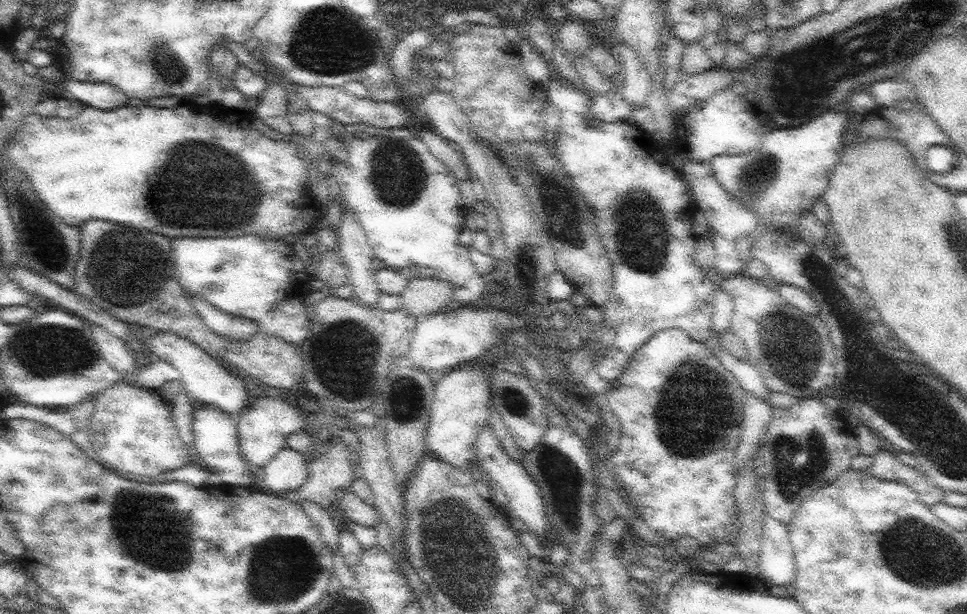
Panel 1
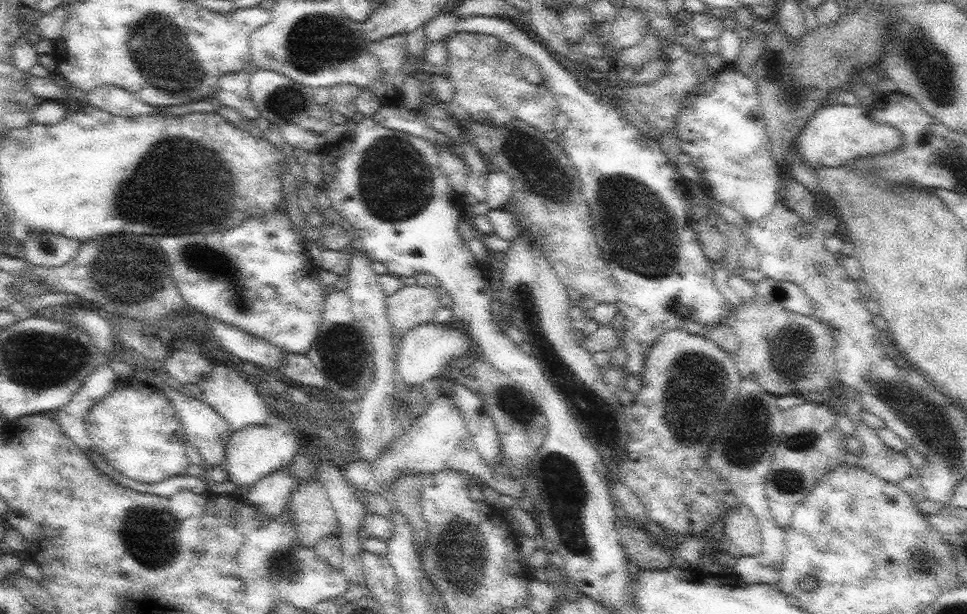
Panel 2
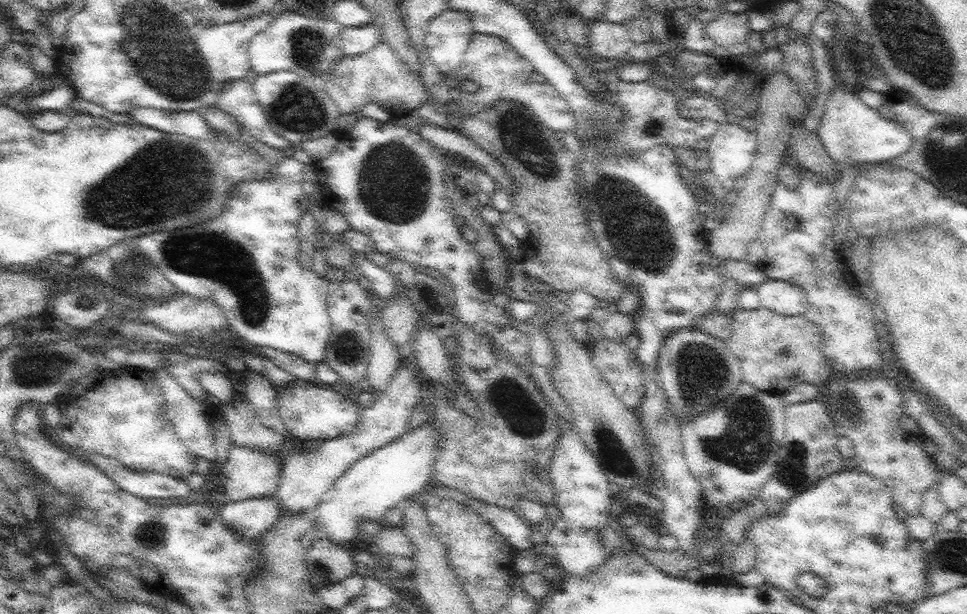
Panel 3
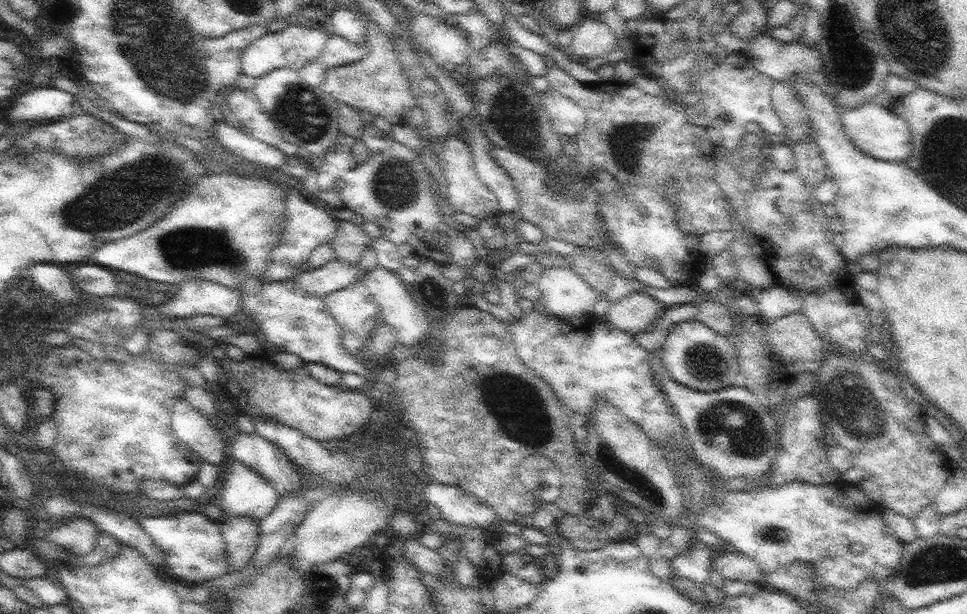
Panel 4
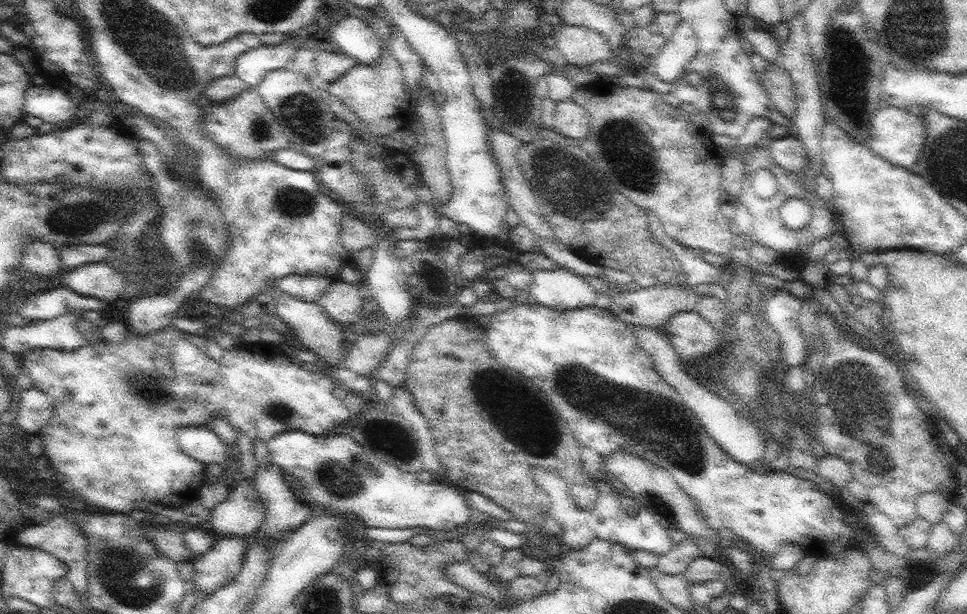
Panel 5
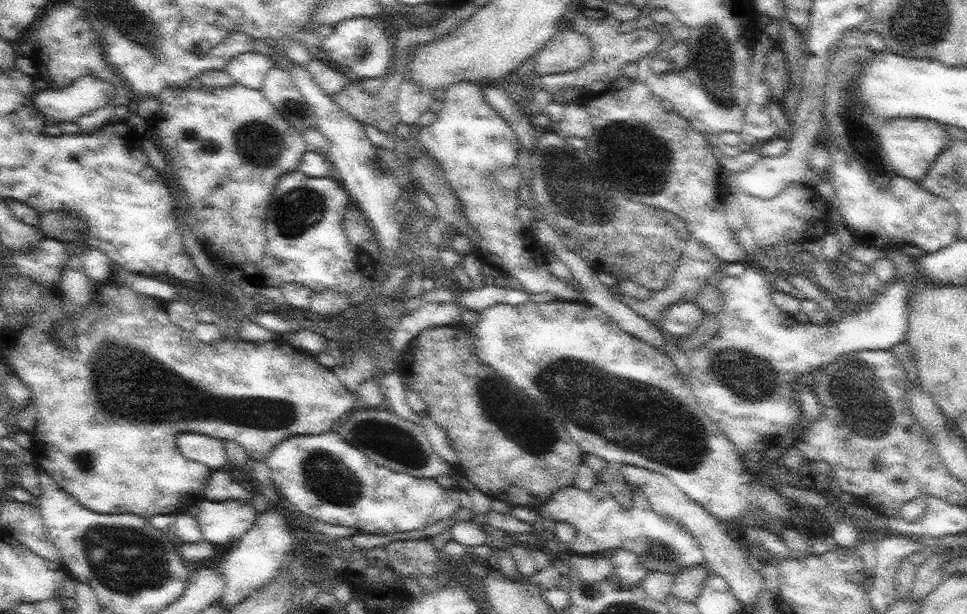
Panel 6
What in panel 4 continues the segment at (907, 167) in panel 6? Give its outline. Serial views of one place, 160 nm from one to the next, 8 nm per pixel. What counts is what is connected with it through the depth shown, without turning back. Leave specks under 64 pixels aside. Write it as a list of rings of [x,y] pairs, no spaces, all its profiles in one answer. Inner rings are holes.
[[[870,101],[853,109],[845,109],[844,105],[835,102],[836,110],[839,110],[844,132],[851,141],[864,153],[878,160],[904,163],[910,156],[913,145],[913,134],[904,117],[896,116],[889,107],[884,107],[878,102]]]

